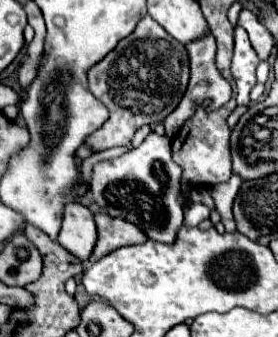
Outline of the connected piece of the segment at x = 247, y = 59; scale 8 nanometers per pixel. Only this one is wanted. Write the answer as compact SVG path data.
M235 27L235 55L231 63L231 73L237 83L237 105L249 105L249 91L255 85L255 69L261 63L259 55L253 51L247 33Z

